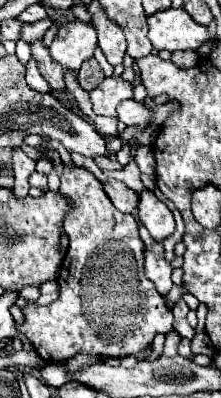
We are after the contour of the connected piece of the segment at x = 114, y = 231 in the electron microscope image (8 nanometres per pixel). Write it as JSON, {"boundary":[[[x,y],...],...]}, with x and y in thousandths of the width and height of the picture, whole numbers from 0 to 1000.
{"boundary":[[[290,422],[271,482],[335,508],[335,528],[317,528],[290,553],[317,618],[262,683],[271,749],[217,769],[118,769],[100,779],[118,809],[90,819],[90,834],[145,859],[163,889],[235,915],[281,915],[371,884],[452,899],[624,894],[688,864],[706,839],[760,839],[787,824],[769,774],[652,693],[652,608],[624,588],[624,558],[597,538],[534,533],[480,482],[462,482],[462,462],[380,422]]]}

